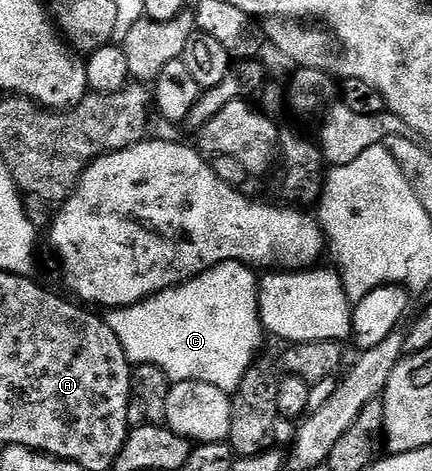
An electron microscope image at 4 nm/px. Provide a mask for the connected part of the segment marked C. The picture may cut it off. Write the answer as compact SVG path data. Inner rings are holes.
M227 260L134 306L111 309L106 319L133 365L153 364L166 373L169 381L201 380L231 394L257 363L256 355L266 339L259 316L259 290L258 276L253 269L239 260Z

